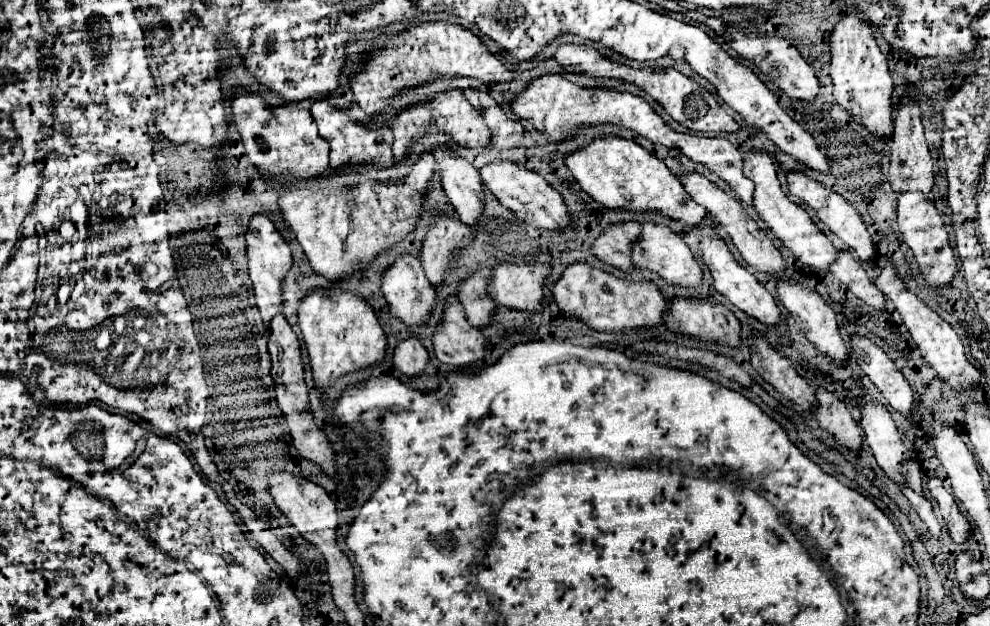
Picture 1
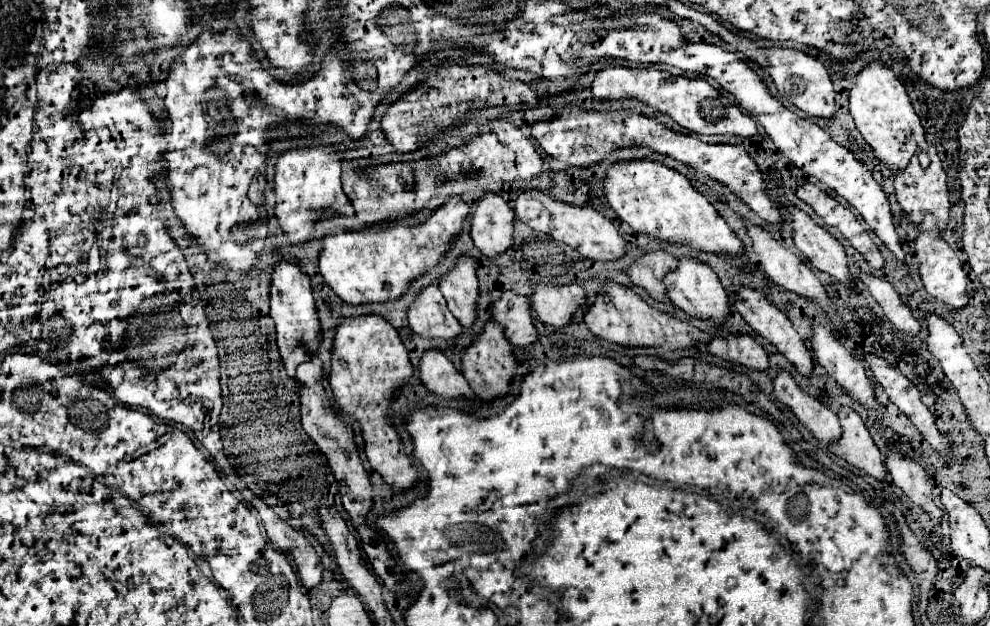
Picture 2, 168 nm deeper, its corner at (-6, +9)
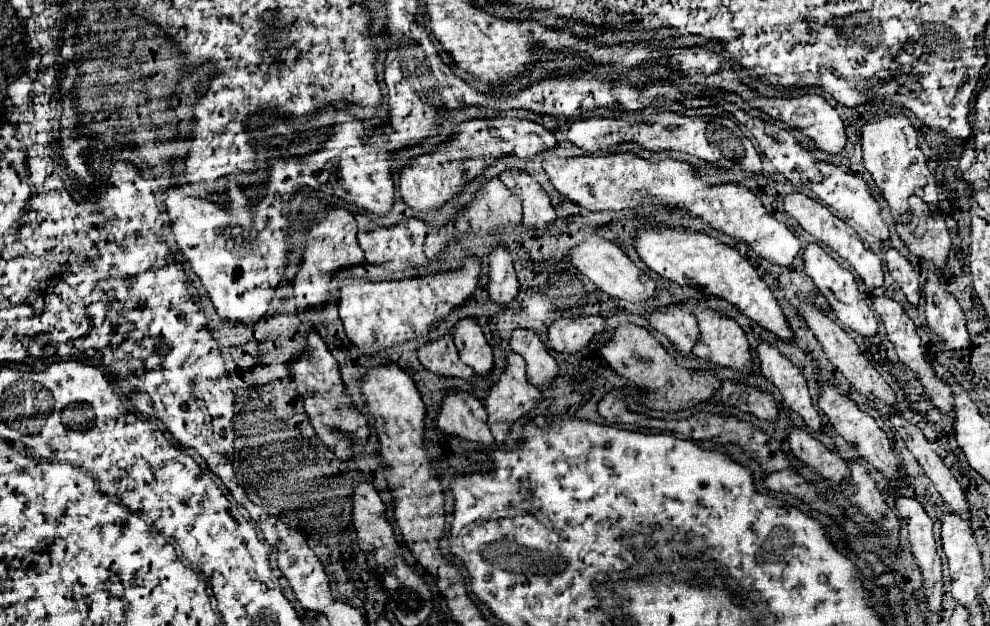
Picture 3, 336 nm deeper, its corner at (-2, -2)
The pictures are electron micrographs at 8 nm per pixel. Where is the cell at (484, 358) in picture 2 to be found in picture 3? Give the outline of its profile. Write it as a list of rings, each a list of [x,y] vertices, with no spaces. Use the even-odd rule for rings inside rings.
[[[511,352],[507,356],[507,364],[503,368],[501,378],[487,388],[487,396],[483,398],[483,406],[485,406],[485,410],[489,414],[487,426],[489,426],[491,434],[493,434],[493,438],[497,442],[505,442],[505,434],[507,434],[509,426],[517,418],[525,416],[539,402],[539,398],[541,398],[541,392],[535,386],[531,386],[527,376],[525,376],[525,362],[523,362],[523,358],[519,354],[515,354],[515,352]]]

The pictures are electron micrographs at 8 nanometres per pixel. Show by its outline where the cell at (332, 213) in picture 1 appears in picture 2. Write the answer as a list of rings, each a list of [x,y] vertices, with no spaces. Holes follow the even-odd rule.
[[[453,197],[447,205],[427,215],[427,221],[417,227],[395,223],[389,227],[375,227],[357,233],[333,233],[325,237],[319,269],[325,283],[335,295],[349,305],[385,303],[401,299],[411,283],[425,271],[433,269],[449,251],[449,245],[463,231],[469,215],[469,205]]]

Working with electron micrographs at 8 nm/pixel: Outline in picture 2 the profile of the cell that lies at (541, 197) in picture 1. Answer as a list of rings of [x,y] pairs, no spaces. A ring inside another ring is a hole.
[[[533,189],[533,191],[525,191],[525,193],[517,195],[515,213],[517,213],[517,219],[523,221],[525,225],[529,225],[531,229],[541,231],[541,233],[549,235],[551,239],[573,247],[587,259],[617,261],[619,257],[623,257],[627,253],[625,241],[619,235],[619,231],[615,229],[615,225],[591,207],[573,207],[567,203],[559,203],[553,197],[547,197],[547,193]]]

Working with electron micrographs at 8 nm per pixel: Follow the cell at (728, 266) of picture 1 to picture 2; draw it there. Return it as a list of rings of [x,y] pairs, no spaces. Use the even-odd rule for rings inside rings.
[[[737,289],[735,295],[737,295],[735,309],[741,313],[741,317],[747,321],[747,325],[749,325],[759,337],[765,337],[771,345],[775,345],[777,351],[779,351],[781,355],[785,355],[787,361],[799,371],[799,375],[809,377],[811,371],[813,371],[813,359],[811,359],[811,353],[805,349],[803,339],[799,337],[799,333],[793,329],[791,321],[789,321],[777,307],[773,307],[759,291],[753,291],[753,289]]]

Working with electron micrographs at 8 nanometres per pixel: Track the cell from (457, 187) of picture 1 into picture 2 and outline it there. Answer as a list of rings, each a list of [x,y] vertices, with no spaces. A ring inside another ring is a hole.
[[[487,193],[475,203],[471,217],[471,237],[477,251],[489,259],[505,253],[513,245],[513,207],[499,195]]]

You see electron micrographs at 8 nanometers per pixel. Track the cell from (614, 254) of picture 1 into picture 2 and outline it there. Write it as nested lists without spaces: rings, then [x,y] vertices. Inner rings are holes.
[[[651,251],[645,253],[637,265],[629,269],[629,279],[633,285],[643,287],[653,299],[661,303],[669,303],[667,291],[663,287],[663,279],[675,271],[677,259],[667,251]]]

